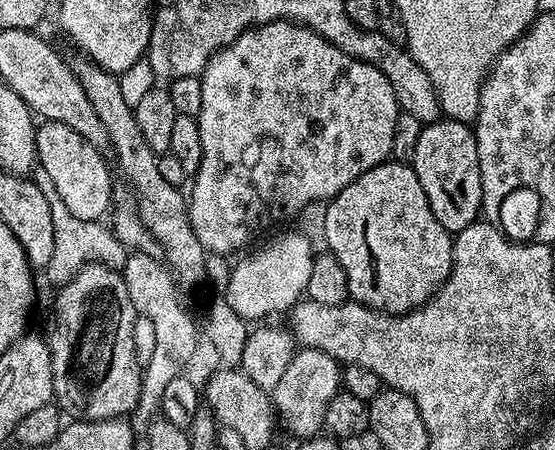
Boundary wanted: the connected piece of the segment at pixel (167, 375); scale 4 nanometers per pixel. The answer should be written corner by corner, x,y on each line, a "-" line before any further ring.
130,252
121,268
124,284
131,296
131,301
138,315
151,317
155,330
155,350
151,361
144,364
141,375
140,397
133,412
136,424
149,426
160,414
162,397
168,382
182,374
185,366
201,341
199,327
185,311
177,291
179,287
168,266
159,258
141,252

